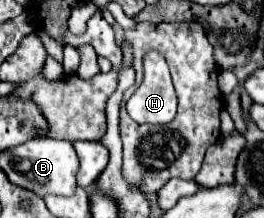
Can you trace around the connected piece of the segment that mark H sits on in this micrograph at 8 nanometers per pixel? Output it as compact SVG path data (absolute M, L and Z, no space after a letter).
M150 50L144 58L144 80L126 104L138 124L168 124L176 116L176 92L170 70L160 52Z

